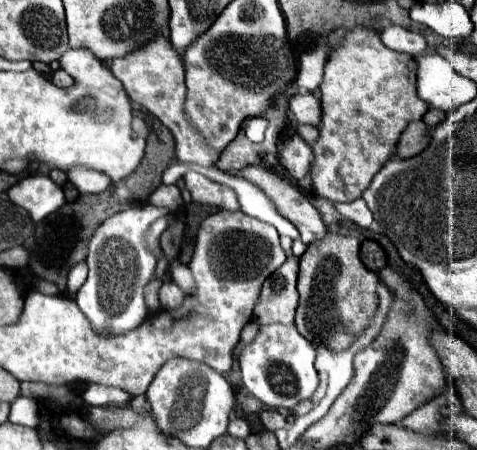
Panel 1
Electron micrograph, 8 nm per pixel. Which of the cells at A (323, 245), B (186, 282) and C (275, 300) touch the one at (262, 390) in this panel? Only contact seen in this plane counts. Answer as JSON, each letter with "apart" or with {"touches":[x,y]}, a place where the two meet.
{"A":{"touches":[301,334]},"B":"apart","C":{"touches":[277,322]}}

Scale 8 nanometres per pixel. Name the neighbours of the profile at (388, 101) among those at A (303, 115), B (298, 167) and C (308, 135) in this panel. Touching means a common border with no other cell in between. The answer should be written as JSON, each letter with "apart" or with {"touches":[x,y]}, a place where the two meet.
{"A":{"touches":[321,109]},"B":{"touches":[311,162]},"C":{"touches":[317,136]}}

